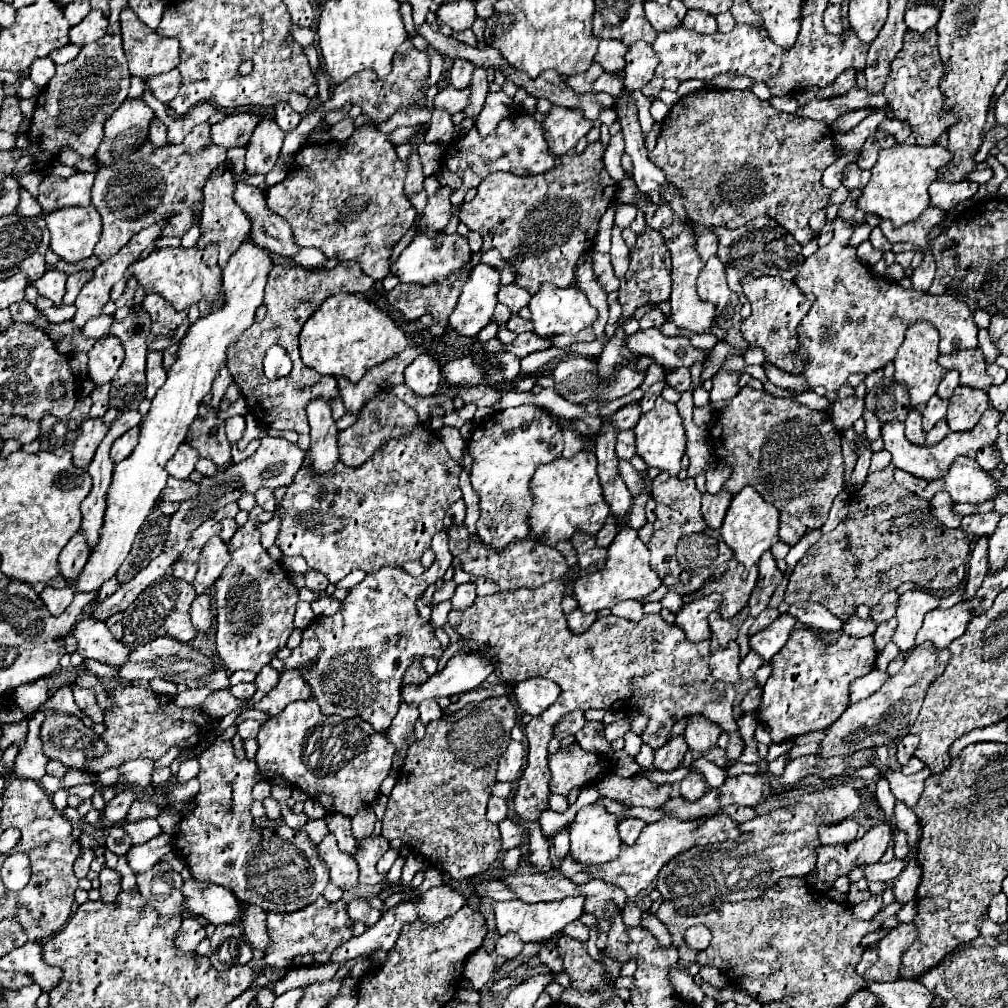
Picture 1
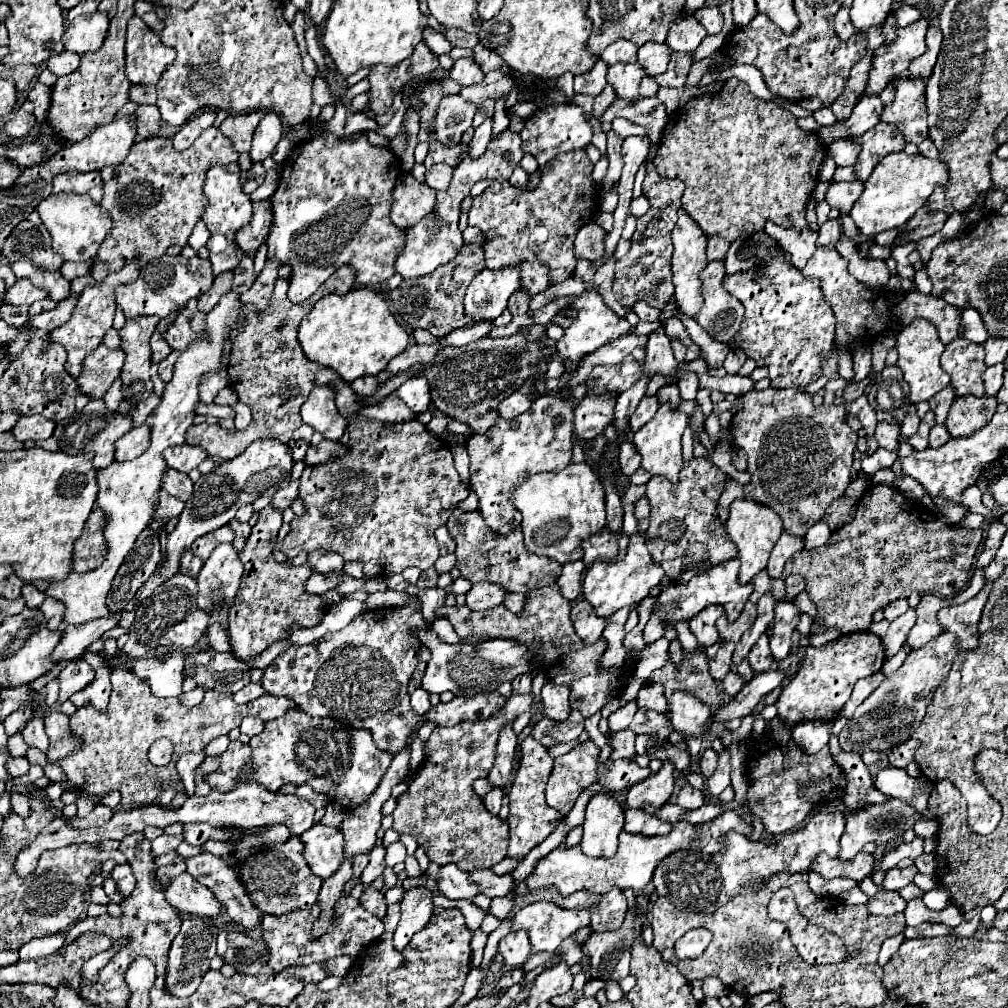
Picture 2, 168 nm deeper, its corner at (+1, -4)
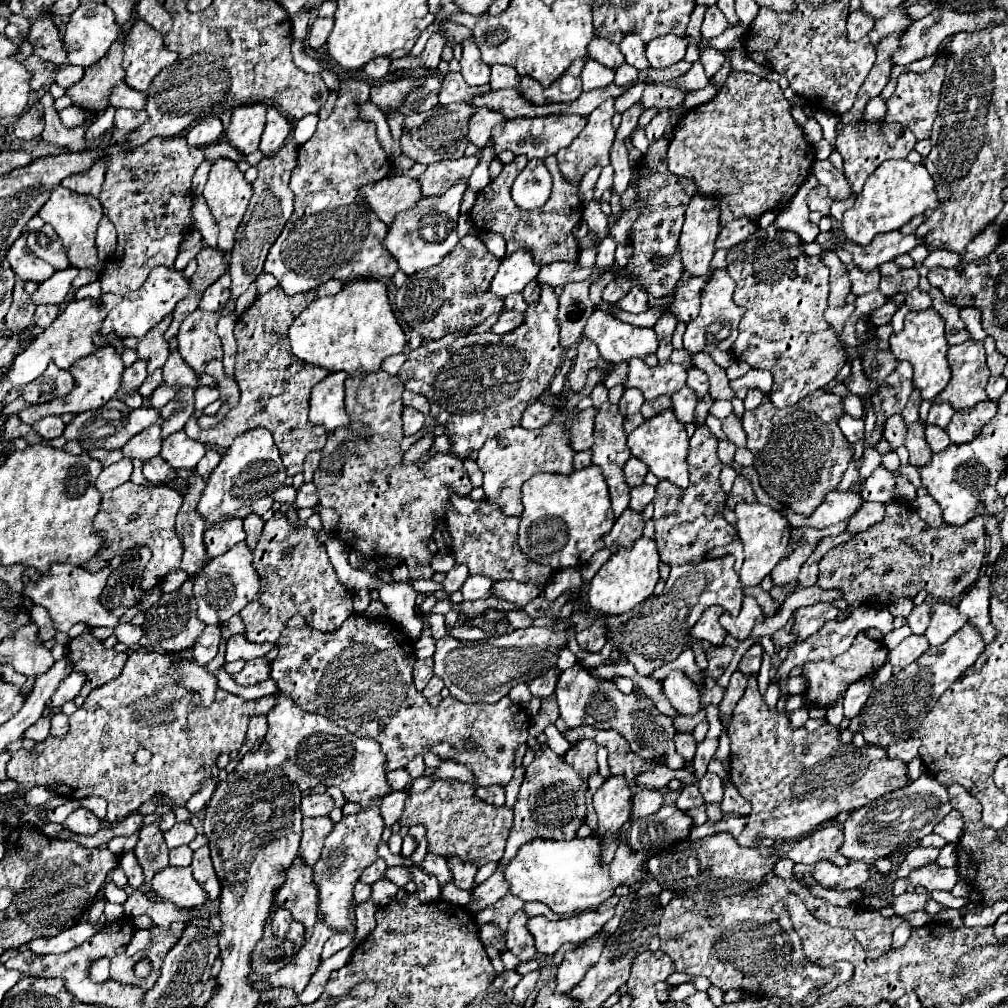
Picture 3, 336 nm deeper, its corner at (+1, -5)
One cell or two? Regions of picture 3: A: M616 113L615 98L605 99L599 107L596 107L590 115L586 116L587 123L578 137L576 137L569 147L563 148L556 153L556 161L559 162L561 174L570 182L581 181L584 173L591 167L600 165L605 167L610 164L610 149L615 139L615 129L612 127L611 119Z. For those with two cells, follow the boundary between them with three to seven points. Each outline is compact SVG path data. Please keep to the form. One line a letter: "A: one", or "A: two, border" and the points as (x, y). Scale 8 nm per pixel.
A: one

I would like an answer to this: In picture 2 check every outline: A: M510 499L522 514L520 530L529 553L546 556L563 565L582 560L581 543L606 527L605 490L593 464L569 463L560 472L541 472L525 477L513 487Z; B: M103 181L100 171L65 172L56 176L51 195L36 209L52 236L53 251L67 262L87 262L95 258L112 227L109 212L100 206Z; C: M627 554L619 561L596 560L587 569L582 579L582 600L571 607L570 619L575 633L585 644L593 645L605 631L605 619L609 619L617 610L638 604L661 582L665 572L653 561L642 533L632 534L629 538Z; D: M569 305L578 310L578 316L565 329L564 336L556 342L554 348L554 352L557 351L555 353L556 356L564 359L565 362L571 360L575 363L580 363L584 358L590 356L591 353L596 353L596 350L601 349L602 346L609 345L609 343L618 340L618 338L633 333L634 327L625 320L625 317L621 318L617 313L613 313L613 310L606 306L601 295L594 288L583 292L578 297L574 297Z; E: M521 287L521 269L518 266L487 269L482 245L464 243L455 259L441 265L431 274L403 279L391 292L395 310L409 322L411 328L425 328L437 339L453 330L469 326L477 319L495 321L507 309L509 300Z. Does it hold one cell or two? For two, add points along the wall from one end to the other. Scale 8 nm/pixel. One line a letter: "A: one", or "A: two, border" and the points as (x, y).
A: one
B: two, border (52, 193), (75, 191), (87, 194), (93, 201), (99, 204)
C: two, border (582, 599), (593, 609), (604, 619)
D: one
E: two, border (486, 269), (483, 269), (468, 284), (465, 290), (463, 298), (464, 312), (472, 320)

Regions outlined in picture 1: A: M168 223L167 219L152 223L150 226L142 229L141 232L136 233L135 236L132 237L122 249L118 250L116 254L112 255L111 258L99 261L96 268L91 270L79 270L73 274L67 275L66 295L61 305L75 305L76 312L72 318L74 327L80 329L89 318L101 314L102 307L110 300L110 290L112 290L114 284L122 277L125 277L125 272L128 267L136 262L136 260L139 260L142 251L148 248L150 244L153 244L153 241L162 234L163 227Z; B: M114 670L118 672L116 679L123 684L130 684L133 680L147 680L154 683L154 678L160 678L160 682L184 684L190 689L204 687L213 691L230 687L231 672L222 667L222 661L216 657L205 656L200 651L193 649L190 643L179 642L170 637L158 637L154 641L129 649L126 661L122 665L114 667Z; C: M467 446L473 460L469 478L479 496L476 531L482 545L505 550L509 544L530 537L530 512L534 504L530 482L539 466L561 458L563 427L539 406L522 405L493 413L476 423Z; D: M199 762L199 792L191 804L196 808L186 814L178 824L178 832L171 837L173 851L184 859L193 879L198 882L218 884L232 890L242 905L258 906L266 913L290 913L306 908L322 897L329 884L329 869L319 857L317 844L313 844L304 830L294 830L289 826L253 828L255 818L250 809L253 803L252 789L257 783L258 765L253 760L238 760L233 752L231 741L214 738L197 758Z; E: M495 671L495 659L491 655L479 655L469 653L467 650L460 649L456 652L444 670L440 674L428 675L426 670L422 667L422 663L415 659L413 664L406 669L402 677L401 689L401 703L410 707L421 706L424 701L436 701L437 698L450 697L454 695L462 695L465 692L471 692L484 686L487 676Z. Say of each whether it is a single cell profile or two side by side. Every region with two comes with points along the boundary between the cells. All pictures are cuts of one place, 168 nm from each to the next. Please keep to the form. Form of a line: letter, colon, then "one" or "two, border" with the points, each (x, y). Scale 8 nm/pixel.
A: two, border (93, 269), (91, 277), (79, 289), (73, 301), (74, 303)
B: one
C: one
D: one
E: two, border (429, 675), (423, 682), (403, 685)

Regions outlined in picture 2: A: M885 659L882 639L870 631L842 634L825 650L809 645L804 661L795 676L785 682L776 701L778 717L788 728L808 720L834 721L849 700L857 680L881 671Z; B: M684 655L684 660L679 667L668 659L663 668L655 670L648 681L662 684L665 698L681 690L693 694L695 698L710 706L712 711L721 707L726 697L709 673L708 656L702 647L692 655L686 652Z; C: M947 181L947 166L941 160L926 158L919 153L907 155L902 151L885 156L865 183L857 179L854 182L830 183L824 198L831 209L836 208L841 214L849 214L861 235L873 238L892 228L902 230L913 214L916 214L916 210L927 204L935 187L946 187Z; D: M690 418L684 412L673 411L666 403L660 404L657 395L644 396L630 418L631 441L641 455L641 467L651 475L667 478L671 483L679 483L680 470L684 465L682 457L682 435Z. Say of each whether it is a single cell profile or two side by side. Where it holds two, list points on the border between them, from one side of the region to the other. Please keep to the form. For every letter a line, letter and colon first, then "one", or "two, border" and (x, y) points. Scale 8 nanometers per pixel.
A: one
B: one
C: two, border (864, 183), (862, 191), (850, 207), (849, 213)
D: two, border (660, 404), (652, 416), (631, 434)

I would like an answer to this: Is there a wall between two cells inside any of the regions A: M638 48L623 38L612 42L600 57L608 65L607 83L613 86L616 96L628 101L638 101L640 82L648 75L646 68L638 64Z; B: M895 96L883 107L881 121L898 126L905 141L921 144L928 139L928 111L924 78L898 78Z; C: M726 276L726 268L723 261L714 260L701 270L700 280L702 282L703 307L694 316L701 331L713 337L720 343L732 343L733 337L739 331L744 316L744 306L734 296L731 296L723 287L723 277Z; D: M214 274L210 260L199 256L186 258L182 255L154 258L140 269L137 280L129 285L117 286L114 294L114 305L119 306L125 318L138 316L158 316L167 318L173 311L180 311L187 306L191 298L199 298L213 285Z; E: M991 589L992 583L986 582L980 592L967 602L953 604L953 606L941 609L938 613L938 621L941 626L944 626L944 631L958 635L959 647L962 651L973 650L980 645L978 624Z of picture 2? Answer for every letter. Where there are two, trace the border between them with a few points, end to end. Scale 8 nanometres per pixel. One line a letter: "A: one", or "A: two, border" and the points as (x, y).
A: two, border (637, 63), (617, 61), (608, 65)
B: one
C: one
D: one
E: one

